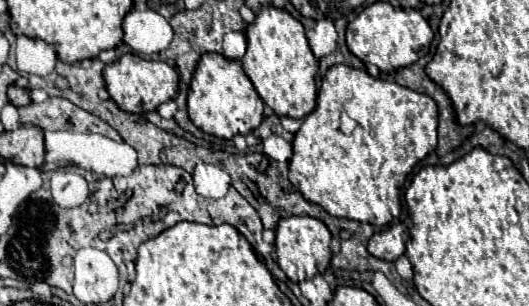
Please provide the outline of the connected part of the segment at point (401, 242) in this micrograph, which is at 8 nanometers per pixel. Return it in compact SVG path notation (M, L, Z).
M391 224L385 230L373 234L367 244L371 256L387 262L395 262L401 254L405 254L405 238L407 230L403 224Z

